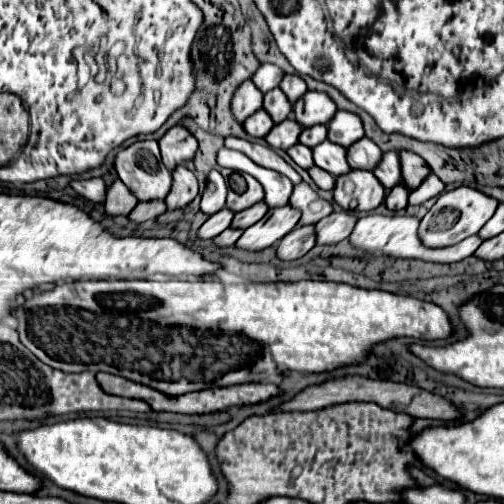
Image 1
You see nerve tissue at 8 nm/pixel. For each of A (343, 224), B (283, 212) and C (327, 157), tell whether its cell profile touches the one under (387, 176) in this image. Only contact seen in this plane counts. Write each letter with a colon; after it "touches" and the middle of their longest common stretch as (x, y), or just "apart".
A: apart
B: apart
C: apart

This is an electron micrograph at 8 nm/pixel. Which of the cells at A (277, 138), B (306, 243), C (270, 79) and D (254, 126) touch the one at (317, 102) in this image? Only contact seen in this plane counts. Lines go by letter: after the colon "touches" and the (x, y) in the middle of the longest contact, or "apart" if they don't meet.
A: touches (297, 122)
B: apart
C: apart
D: apart

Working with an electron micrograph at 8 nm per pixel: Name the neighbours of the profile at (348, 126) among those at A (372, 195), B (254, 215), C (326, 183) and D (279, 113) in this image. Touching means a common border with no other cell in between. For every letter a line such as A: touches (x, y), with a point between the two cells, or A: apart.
A: apart
B: apart
C: apart
D: apart

